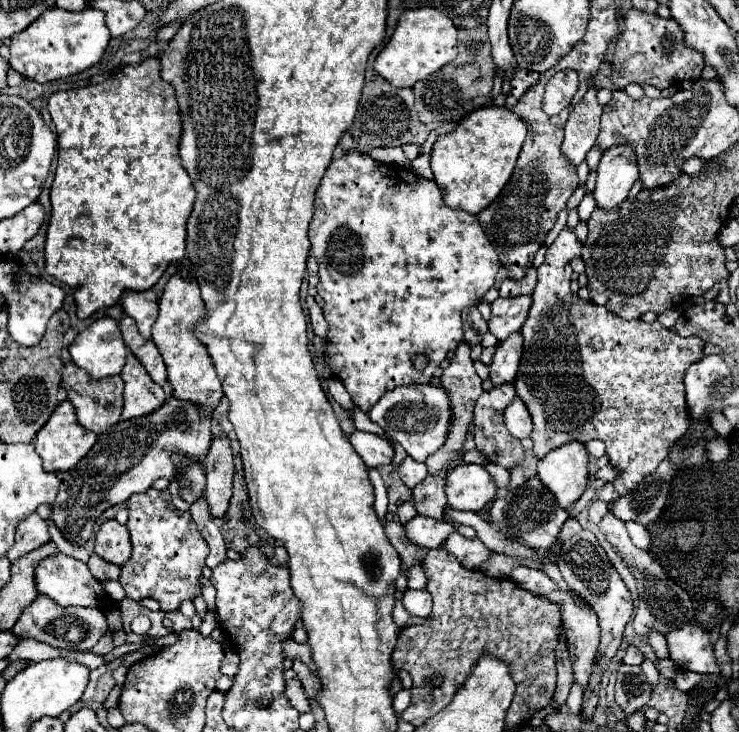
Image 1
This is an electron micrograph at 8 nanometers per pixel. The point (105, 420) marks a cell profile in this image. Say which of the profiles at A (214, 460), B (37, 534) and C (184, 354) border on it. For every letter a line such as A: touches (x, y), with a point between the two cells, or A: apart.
A: apart
B: apart
C: apart

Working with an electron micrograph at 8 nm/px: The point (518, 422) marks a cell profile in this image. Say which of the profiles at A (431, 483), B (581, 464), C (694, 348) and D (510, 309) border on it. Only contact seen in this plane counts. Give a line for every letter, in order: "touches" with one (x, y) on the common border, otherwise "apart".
A: apart
B: apart
C: touches (528, 413)
D: apart

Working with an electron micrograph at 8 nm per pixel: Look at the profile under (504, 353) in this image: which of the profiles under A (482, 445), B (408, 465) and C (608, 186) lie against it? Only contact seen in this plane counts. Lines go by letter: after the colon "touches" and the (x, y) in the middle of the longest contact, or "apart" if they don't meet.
A: touches (502, 384)
B: apart
C: apart

